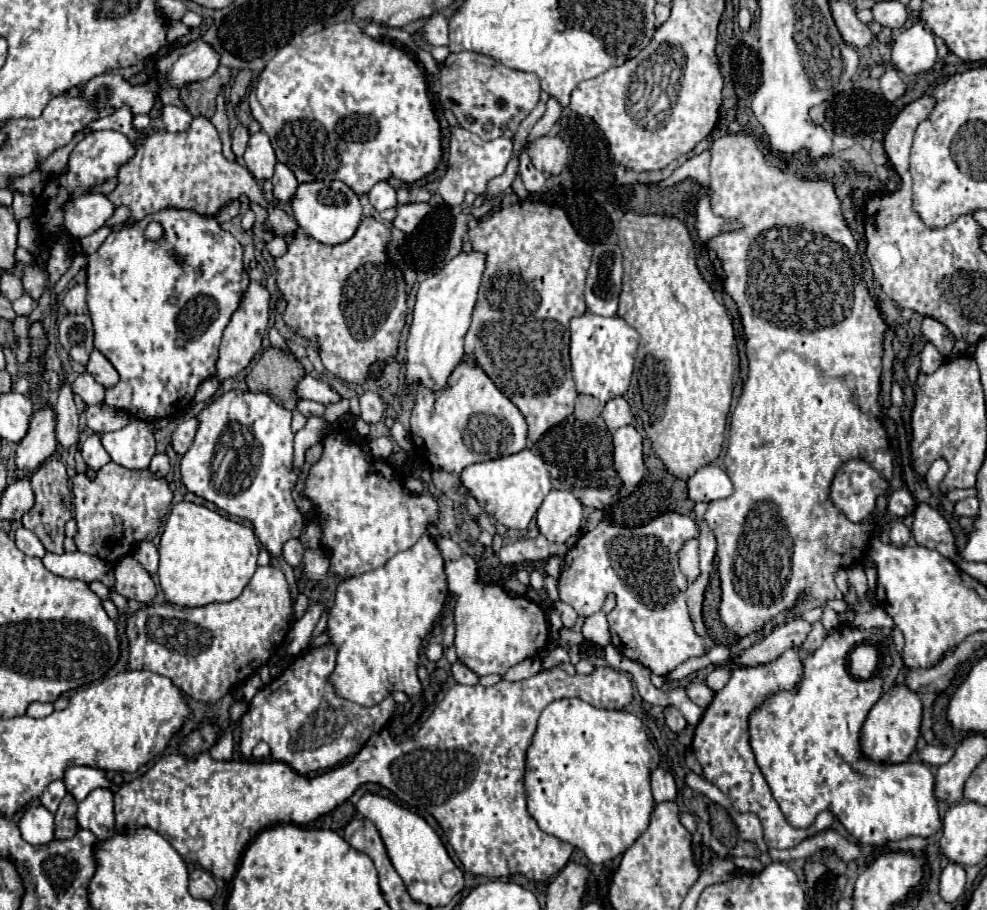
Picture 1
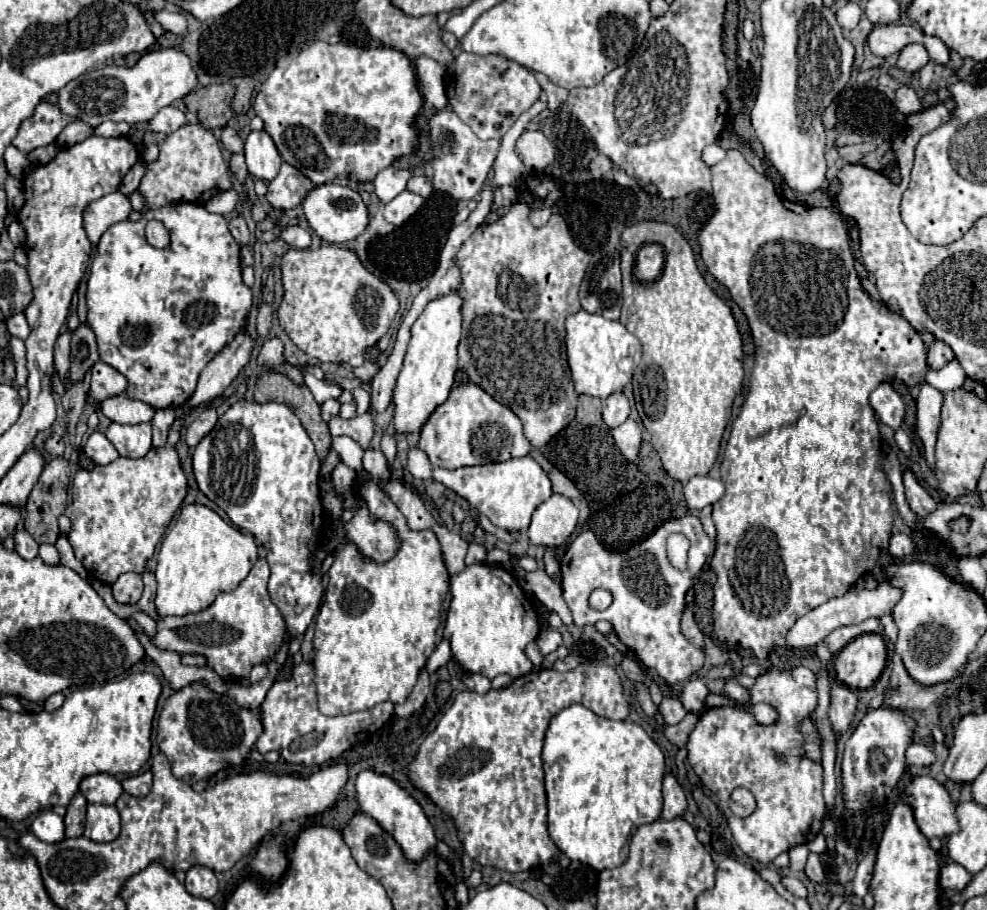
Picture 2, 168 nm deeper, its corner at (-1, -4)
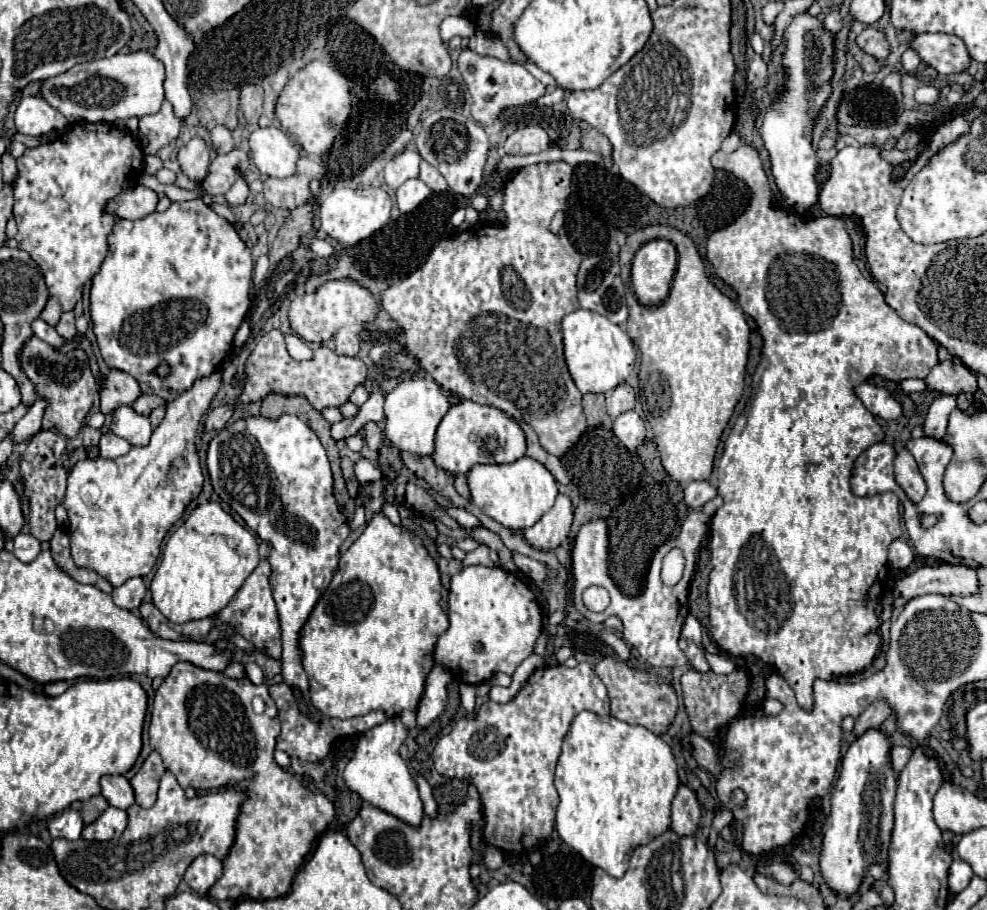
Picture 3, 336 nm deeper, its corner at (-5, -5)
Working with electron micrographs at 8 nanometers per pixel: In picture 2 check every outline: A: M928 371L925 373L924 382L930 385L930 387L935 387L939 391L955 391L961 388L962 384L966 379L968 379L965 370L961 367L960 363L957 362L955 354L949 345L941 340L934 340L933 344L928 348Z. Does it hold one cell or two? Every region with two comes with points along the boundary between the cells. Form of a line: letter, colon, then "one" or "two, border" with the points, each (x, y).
A: two, border (955, 360), (949, 361), (941, 368), (930, 368), (928, 370)

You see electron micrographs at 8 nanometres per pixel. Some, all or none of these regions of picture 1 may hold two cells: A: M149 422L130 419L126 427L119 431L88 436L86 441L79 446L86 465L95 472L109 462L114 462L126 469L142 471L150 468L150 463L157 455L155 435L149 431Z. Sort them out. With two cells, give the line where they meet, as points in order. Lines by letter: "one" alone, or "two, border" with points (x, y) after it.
A: two, border (99, 434), (99, 441), (111, 461)

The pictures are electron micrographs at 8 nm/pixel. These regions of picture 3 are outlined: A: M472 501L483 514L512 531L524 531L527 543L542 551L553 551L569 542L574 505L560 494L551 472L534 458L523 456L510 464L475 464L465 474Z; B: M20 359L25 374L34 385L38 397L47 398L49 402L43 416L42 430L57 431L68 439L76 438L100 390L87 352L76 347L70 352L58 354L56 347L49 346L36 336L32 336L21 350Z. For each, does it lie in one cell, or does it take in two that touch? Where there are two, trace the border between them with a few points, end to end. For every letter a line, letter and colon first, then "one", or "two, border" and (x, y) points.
A: two, border (559, 492), (551, 507), (537, 521), (523, 530)
B: one

